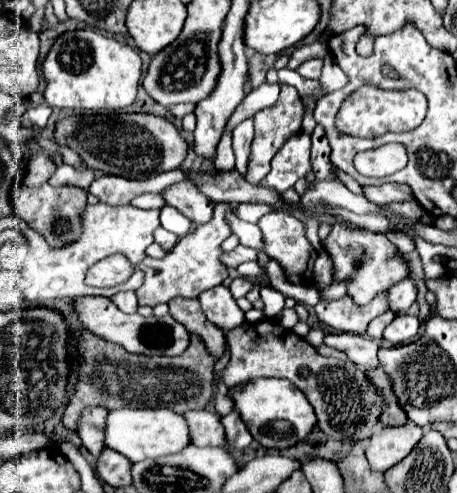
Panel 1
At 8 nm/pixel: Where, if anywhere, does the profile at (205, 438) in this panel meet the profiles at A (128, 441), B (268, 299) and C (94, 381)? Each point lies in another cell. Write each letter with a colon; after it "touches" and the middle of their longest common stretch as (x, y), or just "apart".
A: touches (187, 427)
B: apart
C: touches (193, 409)

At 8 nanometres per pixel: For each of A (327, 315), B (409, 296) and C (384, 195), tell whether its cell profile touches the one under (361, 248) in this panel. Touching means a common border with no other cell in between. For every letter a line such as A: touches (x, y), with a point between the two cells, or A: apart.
A: touches (366, 303)
B: touches (396, 283)
C: apart

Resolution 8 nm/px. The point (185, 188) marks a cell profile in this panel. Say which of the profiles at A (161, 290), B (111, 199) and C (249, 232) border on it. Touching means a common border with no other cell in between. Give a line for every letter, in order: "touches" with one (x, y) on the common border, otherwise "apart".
A: touches (210, 219)
B: touches (171, 185)
C: apart

